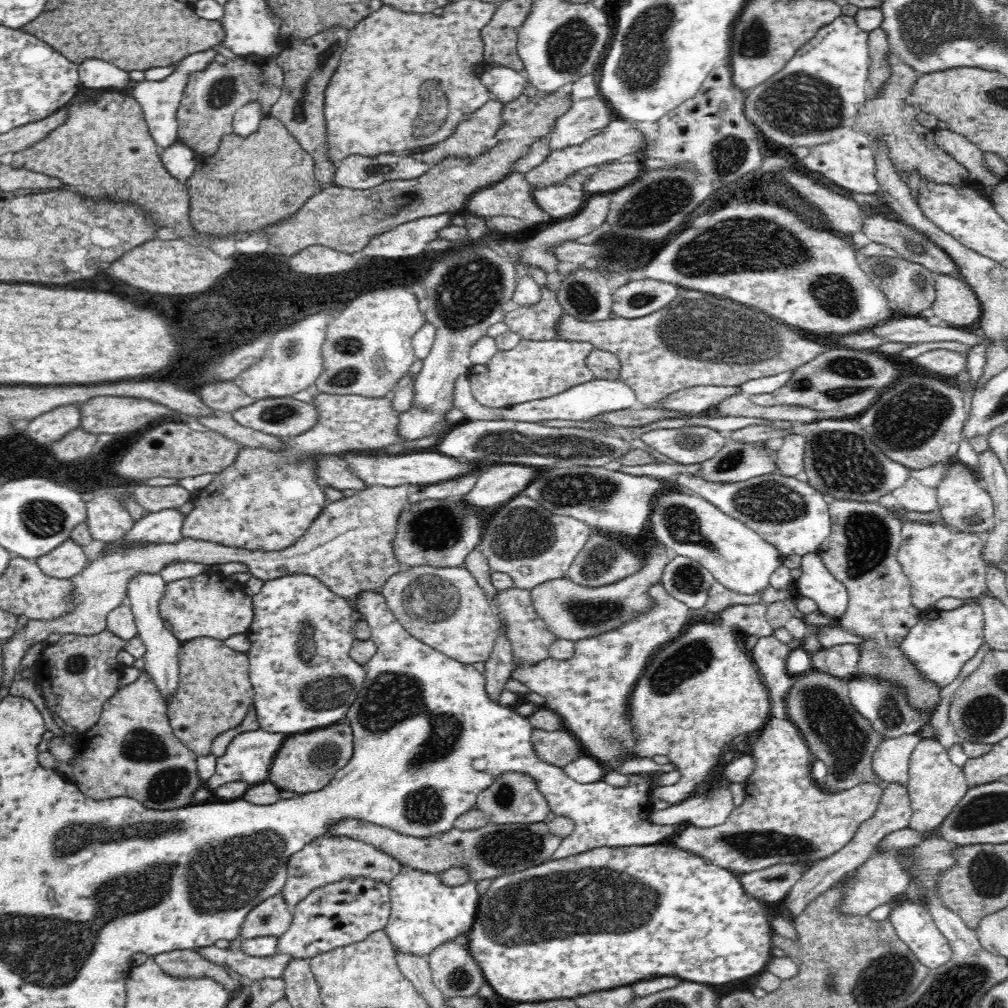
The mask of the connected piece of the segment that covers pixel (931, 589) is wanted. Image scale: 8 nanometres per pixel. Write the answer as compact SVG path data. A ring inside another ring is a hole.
M906 521L898 562L911 584L911 601L922 614L941 598L975 598L987 590L987 566L981 559L984 538L948 528L944 523Z

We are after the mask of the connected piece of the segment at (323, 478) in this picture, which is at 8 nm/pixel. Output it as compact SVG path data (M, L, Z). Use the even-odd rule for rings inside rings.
M336 455L320 457L317 460L317 466L319 466L317 470L318 483L324 487L333 487L339 491L350 489L357 492L368 488L362 478L348 469L346 462Z

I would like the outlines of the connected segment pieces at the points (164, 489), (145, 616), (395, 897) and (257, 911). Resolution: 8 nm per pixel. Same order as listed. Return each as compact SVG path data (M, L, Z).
M135 486L133 496L136 503L148 514L160 510L178 510L182 505L191 502L193 494L182 486Z
M140 572L140 574L134 574L128 580L125 599L125 603L130 605L132 609L139 637L146 647L146 654L143 656L144 660L146 660L144 669L152 677L152 680L163 694L164 699L168 698L168 694L176 692L176 686L178 686L178 664L180 661L178 651L183 643L176 638L176 635L168 631L165 622L159 616L160 609L158 609L158 604L160 604L160 598L164 594L166 583L160 572Z
M402 868L389 886L391 912L385 931L394 945L394 950L406 955L426 957L441 944L455 941L460 935L468 935L478 912L480 894L474 884L449 887L442 884L438 874Z
M281 895L271 896L253 908L244 919L239 937L246 940L282 936L292 924L293 913Z

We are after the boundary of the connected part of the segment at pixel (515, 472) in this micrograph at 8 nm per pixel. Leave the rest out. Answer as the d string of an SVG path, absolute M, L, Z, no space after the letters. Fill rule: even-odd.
M488 464L462 501L474 509L503 506L534 480L539 468L515 464Z

